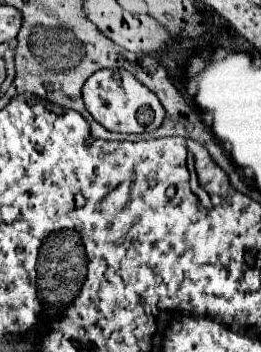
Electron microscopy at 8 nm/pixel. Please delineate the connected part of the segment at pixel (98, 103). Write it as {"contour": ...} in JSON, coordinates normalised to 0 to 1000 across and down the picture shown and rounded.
{"contour":[[[379,199],[318,244],[318,290],[349,330],[425,375],[586,375],[617,358],[632,313],[609,278],[487,199]]]}

